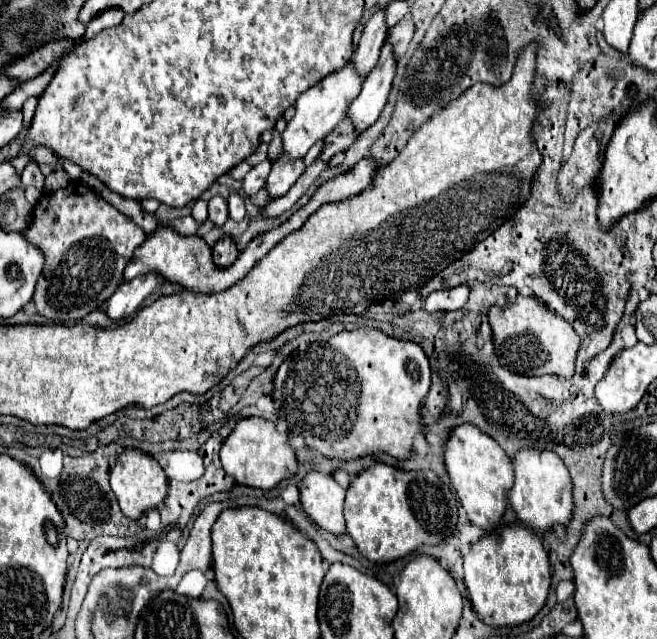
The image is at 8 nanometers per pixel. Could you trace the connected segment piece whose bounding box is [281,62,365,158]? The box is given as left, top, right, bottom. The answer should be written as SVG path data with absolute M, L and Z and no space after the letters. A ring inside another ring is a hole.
M349 62L341 70L329 74L317 86L309 88L305 94L301 94L301 98L297 100L297 106L295 106L295 116L287 122L287 128L281 134L285 156L287 158L305 156L307 150L315 142L325 140L331 134L331 130L335 130L343 120L347 120L347 108L359 96L363 84L365 84L365 76L361 76L359 70L355 68L355 64Z

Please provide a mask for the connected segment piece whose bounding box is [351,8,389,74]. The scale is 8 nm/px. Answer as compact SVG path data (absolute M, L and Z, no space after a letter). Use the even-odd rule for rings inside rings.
M381 8L365 24L361 42L351 58L353 62L357 62L357 66L361 66L361 70L365 70L365 74L369 74L373 70L373 66L377 64L381 48L387 40L387 34L389 34L389 26L385 22L385 8Z

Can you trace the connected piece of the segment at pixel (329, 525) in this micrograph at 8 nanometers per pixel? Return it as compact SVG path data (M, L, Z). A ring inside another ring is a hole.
M309 472L299 482L299 492L303 510L317 526L337 536L345 532L345 520L343 520L345 490L333 480L331 474Z

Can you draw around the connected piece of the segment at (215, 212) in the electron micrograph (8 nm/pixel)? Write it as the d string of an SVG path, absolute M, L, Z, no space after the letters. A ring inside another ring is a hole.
M213 196L209 200L209 220L215 222L215 226L223 226L223 222L229 218L227 202L223 196Z

